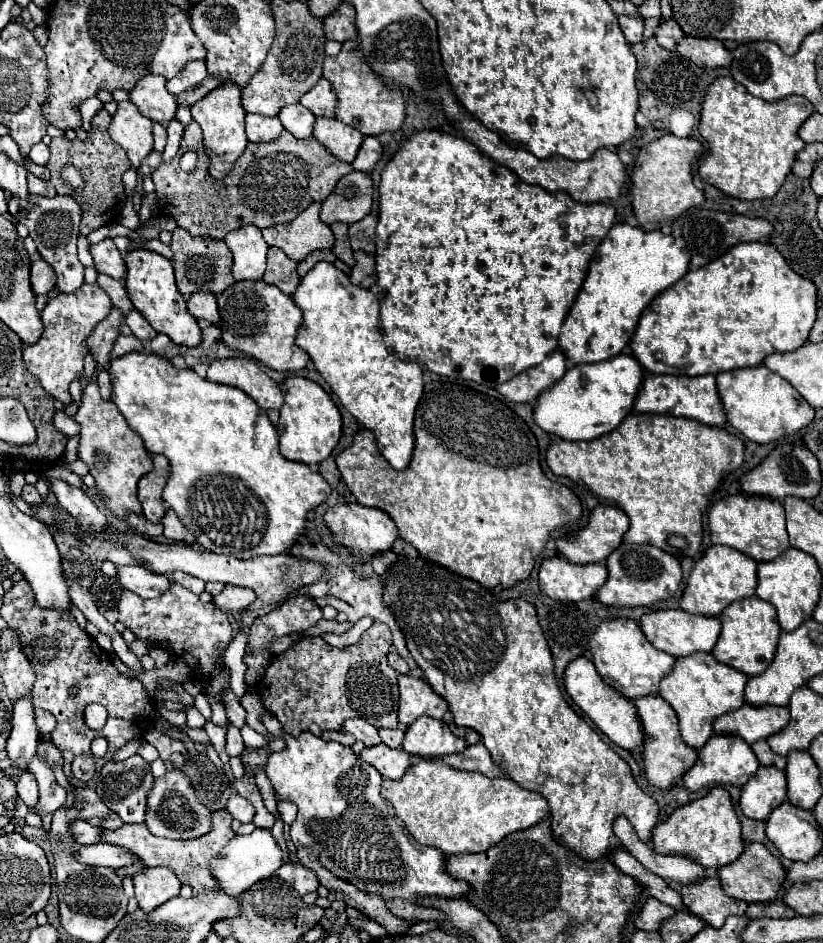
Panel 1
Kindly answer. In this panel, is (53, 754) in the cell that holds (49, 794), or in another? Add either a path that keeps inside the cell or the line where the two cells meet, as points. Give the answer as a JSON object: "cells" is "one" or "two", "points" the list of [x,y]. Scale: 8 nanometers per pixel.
{"cells":"two","points":[[38,753],[39,755],[47,759],[48,764],[52,767],[52,770],[54,771],[56,780],[60,783],[60,786],[63,786],[67,790]]}

